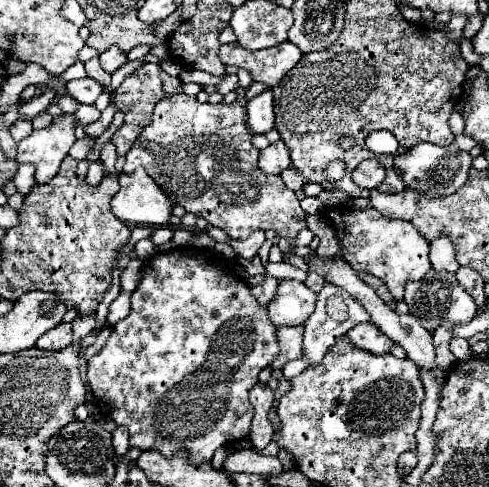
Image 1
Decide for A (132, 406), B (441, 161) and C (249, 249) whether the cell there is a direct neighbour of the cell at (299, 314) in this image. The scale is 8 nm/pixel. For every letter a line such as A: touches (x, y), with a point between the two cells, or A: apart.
A: touches (269, 318)
B: apart
C: apart

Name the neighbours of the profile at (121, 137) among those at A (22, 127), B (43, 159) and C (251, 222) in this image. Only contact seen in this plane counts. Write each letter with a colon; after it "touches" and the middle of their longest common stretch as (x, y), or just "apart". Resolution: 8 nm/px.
A: apart
B: apart
C: touches (151, 118)

